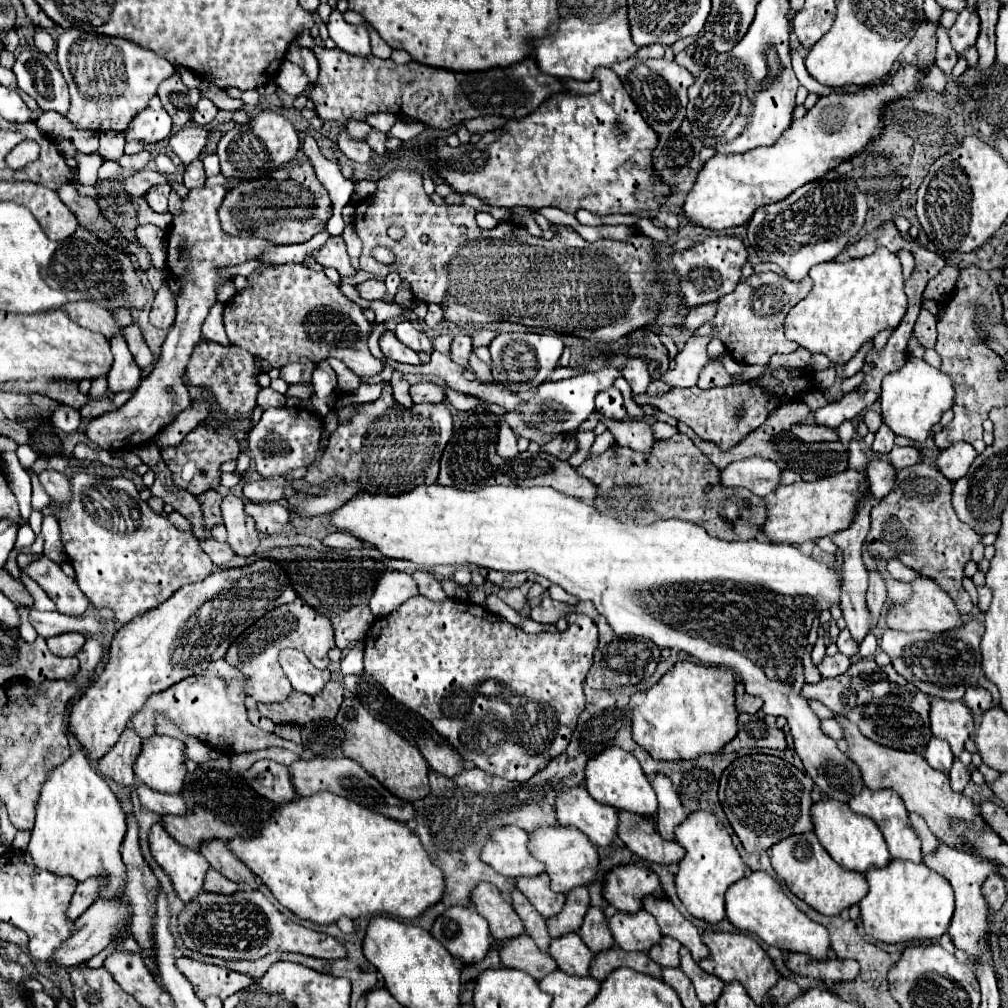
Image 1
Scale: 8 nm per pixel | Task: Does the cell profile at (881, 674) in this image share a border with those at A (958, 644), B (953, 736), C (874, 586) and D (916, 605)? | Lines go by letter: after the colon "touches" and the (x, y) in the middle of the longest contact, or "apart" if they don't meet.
A: touches (908, 682)
B: touches (929, 718)
C: apart
D: apart

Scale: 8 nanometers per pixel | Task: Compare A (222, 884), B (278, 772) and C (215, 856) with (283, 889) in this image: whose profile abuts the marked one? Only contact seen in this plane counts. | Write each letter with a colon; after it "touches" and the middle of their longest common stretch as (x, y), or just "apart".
A: apart
B: touches (289, 801)
C: touches (243, 862)

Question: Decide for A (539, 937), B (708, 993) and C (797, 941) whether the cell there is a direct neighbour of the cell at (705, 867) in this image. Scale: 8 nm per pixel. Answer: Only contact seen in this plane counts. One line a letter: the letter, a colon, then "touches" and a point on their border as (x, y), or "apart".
A: apart
B: apart
C: touches (727, 891)

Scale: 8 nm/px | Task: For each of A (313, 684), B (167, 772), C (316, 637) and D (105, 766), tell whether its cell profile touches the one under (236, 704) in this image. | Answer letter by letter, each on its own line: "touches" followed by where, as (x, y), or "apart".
A: apart
B: touches (149, 737)
C: touches (241, 672)
D: touches (136, 732)

